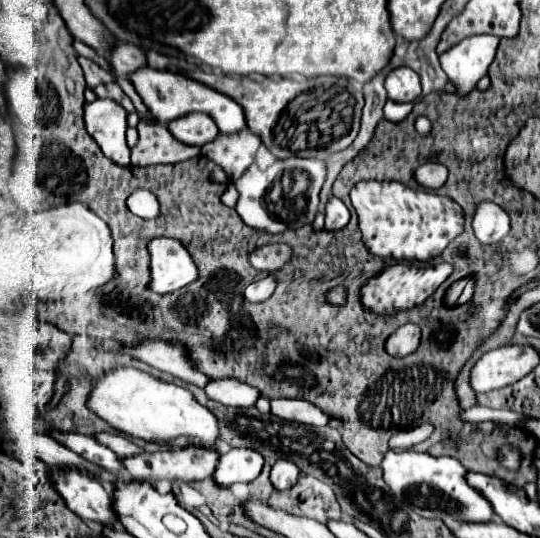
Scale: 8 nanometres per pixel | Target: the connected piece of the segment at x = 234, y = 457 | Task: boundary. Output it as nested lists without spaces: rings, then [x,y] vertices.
[[[232,448],[222,454],[218,460],[218,468],[212,474],[214,482],[230,488],[236,482],[252,482],[264,466],[264,458],[250,448]]]

